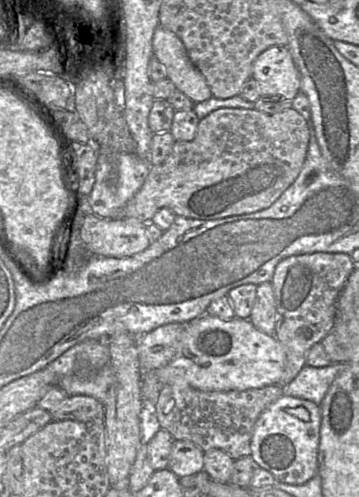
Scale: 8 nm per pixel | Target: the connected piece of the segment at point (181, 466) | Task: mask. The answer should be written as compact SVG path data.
M175 440L169 467L178 478L203 471L204 452L194 443L187 440Z

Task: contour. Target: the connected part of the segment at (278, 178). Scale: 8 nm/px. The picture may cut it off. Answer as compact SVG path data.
M292 108L277 114L266 114L255 109L217 109L199 121L193 140L175 141L164 162L151 165L144 184L123 208L123 217L149 223L158 210L168 208L176 216L215 220L266 209L298 177L307 156L309 140L306 120Z

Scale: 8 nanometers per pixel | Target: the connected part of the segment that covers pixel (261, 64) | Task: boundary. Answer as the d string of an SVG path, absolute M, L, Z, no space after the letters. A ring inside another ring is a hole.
M272 46L258 55L252 64L252 76L259 86L261 97L292 101L301 91L301 79L287 46Z

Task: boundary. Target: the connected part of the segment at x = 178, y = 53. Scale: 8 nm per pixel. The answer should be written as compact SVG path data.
M160 24L152 38L153 56L165 67L167 78L176 89L194 103L212 97L211 90L201 72L189 59L180 38Z

